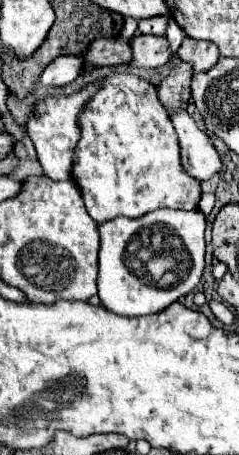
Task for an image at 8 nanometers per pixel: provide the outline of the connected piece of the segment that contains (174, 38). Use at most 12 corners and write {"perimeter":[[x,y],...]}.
{"perimeter":[[170,19],[166,37],[172,47],[172,65],[178,63],[178,47],[186,33]]}

